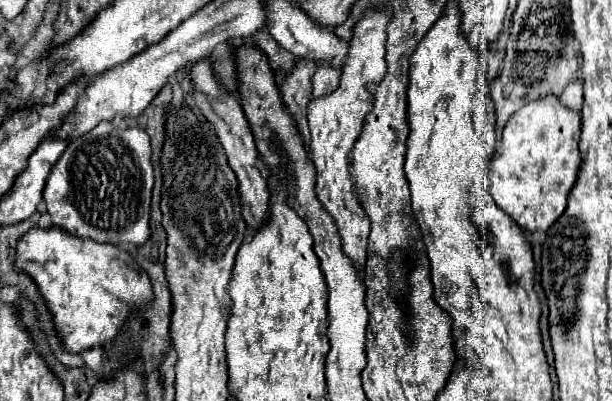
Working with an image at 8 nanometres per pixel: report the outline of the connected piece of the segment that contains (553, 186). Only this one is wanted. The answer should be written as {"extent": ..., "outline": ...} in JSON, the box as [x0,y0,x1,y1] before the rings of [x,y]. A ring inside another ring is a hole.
{"extent":[490,95,582,231],"outline":[[[546,95],[544,99],[534,99],[518,109],[506,123],[502,133],[502,147],[494,151],[492,173],[490,173],[490,193],[494,201],[526,231],[548,231],[548,227],[564,213],[568,193],[572,191],[578,171],[582,165],[580,155],[580,113],[568,109],[560,103],[556,95]]]}

